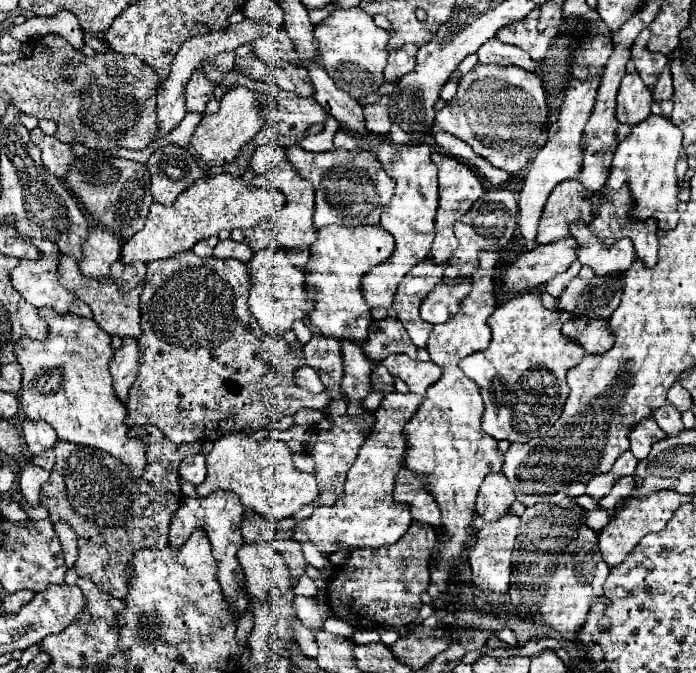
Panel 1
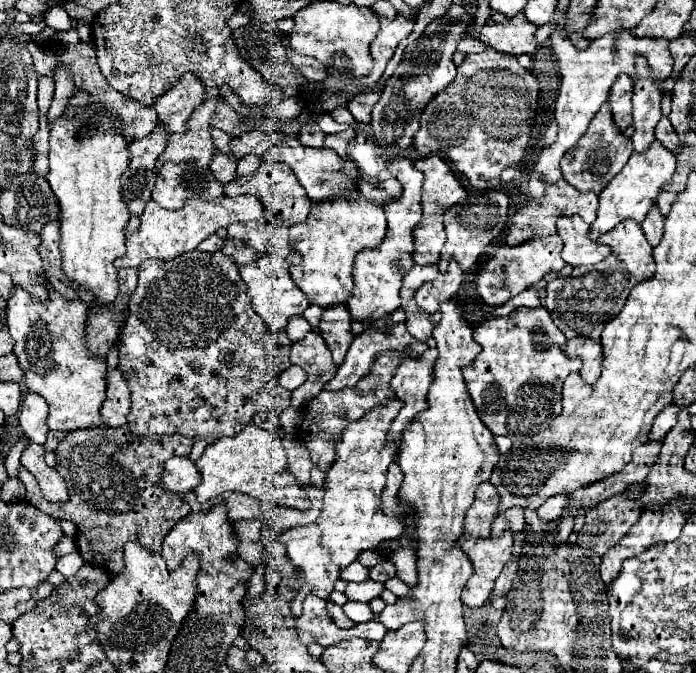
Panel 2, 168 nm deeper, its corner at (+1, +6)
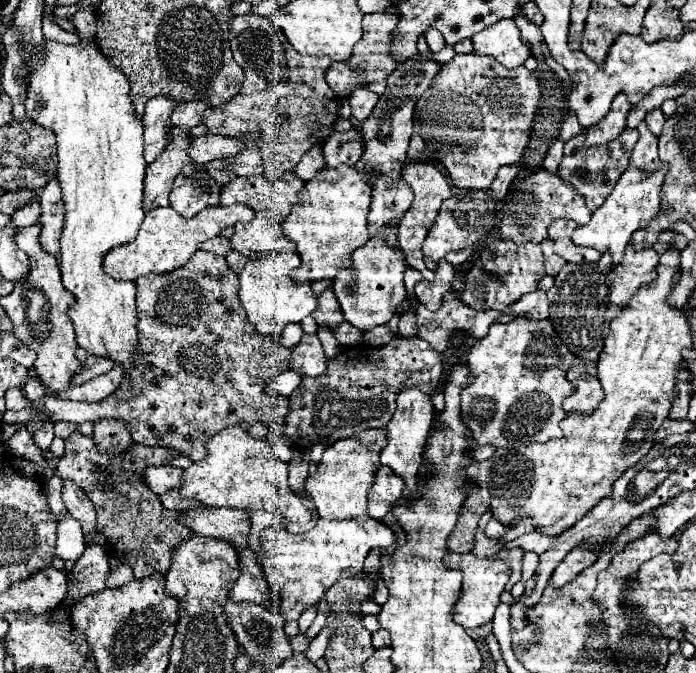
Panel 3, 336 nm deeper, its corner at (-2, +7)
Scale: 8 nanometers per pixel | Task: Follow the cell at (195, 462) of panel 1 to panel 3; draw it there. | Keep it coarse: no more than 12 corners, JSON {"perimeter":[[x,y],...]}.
{"perimeter":[[146,467],[144,483],[156,495],[180,487],[182,469]]}

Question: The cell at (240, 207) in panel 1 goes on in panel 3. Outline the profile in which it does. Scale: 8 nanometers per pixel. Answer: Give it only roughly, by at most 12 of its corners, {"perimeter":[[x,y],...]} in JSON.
{"perimeter":[[242,203],[202,209],[190,221],[172,207],[144,217],[104,271],[136,281],[180,269],[200,243],[238,221]]}

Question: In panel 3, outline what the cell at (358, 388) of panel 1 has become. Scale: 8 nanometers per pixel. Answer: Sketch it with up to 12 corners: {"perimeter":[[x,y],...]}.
{"perimeter":[[330,287],[316,295],[318,325],[334,329],[344,321]]}

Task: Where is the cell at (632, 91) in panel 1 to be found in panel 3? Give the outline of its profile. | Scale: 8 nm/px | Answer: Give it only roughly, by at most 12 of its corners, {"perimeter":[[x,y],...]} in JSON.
{"perimeter":[[616,95],[608,115],[584,131],[584,147],[604,145],[626,129],[632,105]]}

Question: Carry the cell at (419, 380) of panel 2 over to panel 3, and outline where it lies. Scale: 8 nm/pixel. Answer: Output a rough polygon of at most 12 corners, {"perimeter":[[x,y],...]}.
{"perimeter":[[418,389],[398,395],[380,463],[416,497],[436,411]]}

